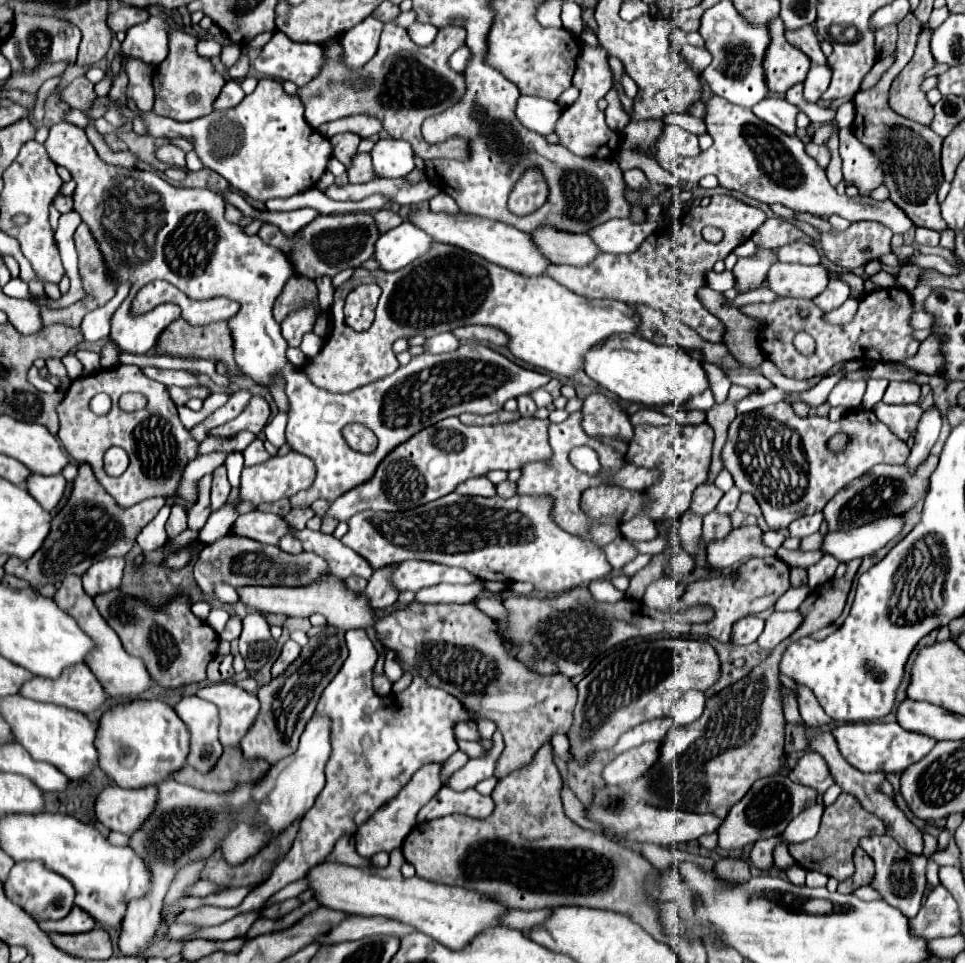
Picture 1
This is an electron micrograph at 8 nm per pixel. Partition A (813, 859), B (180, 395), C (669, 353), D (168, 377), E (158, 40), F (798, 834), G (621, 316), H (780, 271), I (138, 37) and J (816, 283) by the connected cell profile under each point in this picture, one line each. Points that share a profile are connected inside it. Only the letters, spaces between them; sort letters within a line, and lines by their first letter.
A
B
C
D
E I
F
G
H J

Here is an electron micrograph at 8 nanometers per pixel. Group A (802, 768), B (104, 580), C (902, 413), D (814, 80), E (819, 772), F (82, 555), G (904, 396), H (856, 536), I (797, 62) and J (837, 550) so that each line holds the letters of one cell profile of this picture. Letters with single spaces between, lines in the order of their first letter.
A E
B
C
D
F
G
H J
I

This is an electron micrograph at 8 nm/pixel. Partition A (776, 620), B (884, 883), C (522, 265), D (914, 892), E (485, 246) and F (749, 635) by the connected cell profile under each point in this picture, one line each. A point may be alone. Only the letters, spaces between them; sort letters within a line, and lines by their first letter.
A
B D
C E
F

